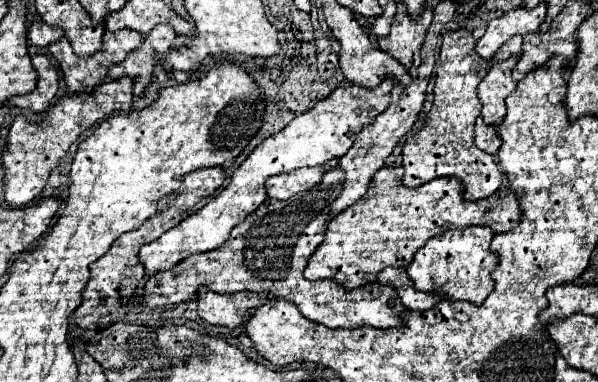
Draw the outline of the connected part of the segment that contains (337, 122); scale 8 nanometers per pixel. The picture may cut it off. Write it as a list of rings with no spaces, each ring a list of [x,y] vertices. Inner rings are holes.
[[[390,77],[382,81],[376,89],[364,89],[358,85],[344,85],[332,91],[326,99],[318,101],[310,111],[292,119],[282,131],[264,139],[240,167],[236,167],[230,185],[224,187],[212,201],[208,201],[202,209],[188,215],[186,221],[180,221],[176,227],[166,231],[152,243],[146,243],[140,249],[140,263],[156,273],[162,269],[174,267],[178,261],[186,259],[190,253],[212,251],[228,241],[234,225],[244,221],[246,215],[256,211],[266,201],[264,181],[270,175],[290,173],[300,167],[314,167],[330,161],[332,157],[342,157],[364,125],[372,123],[378,117],[378,109],[386,109],[390,105],[390,89],[394,83]]]

